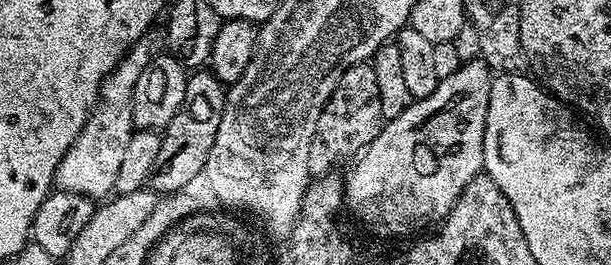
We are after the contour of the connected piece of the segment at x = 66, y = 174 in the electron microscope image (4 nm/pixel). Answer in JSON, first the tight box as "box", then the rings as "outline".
{"box":[54,36,156,200],"outline":[[[146,36],[141,38],[103,80],[98,90],[98,105],[56,168],[54,186],[57,189],[76,192],[91,200],[105,199],[113,191],[116,175],[120,172],[120,159],[124,157],[128,140],[136,129],[132,120],[132,96],[136,92],[136,80],[140,80],[140,72],[148,68],[156,53],[156,47],[150,40]]]}

